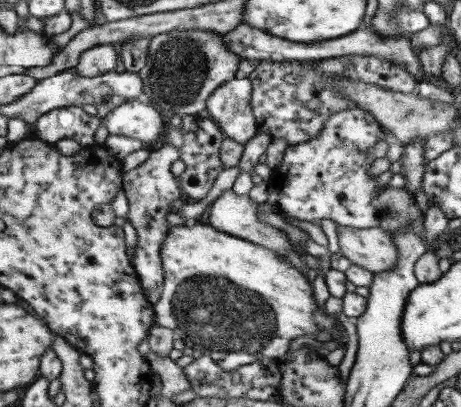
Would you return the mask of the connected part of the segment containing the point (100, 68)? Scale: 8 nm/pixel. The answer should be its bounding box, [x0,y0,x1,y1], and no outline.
[74,45,120,78]

